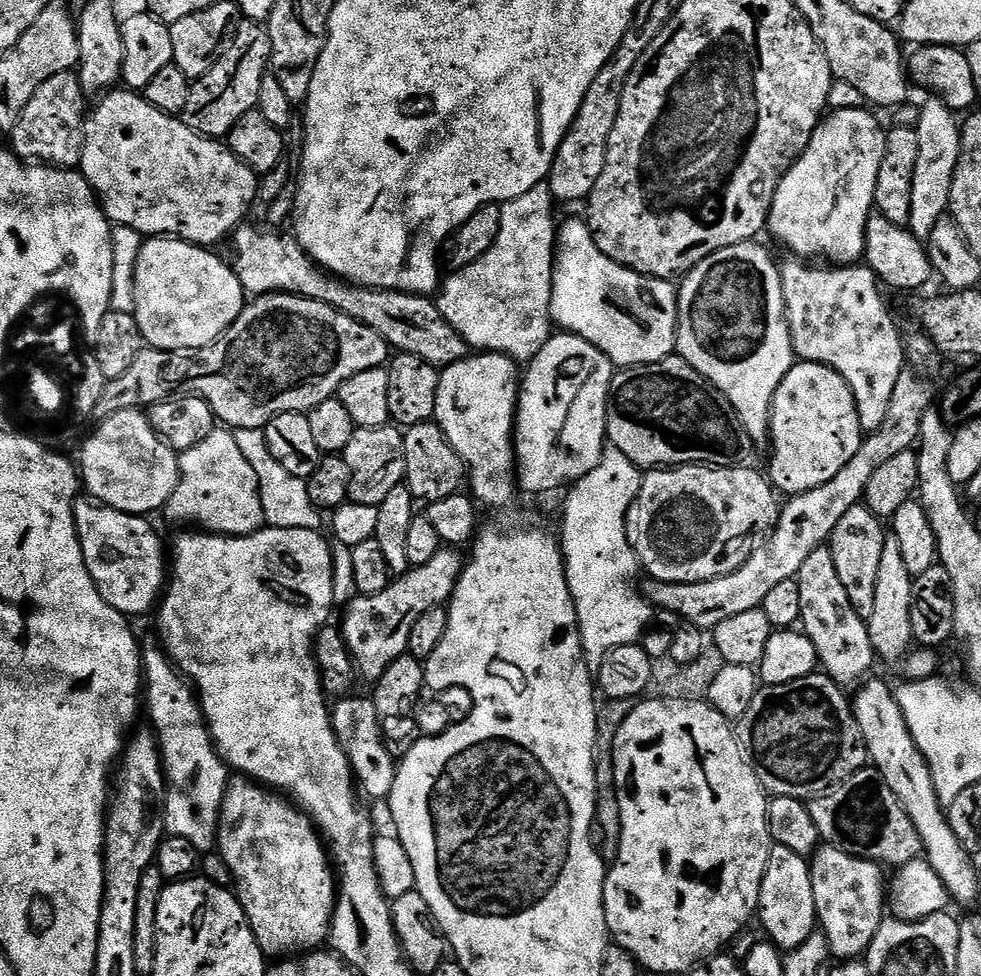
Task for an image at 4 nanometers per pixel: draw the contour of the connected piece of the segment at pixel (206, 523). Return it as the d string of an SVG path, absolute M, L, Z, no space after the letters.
M217 426L210 435L202 438L202 442L198 442L198 446L190 446L190 450L179 453L179 457L180 481L174 494L164 505L163 515L166 514L170 519L184 524L180 526L195 526L218 536L249 536L265 527L262 498L258 494L258 478L238 447L235 431Z

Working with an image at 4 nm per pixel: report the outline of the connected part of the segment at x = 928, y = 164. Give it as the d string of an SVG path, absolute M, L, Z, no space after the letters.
M932 98L919 105L916 123L916 161L910 188L910 218L907 229L925 242L934 234L934 226L949 215L951 187L962 150L962 124L957 113L944 105L943 99Z

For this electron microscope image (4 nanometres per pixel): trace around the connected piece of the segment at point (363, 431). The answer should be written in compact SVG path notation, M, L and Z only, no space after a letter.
M391 423L380 428L357 428L342 453L346 467L350 470L349 501L362 506L378 506L394 490L394 486L405 483L406 454L404 432Z

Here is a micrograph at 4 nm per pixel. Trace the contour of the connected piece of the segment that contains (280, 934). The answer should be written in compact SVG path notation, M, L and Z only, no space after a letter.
M251 778L236 779L229 783L220 807L220 829L216 838L218 853L231 872L254 938L268 958L292 958L319 949L323 945L320 943L323 940L325 943L332 931L332 915L338 895L338 876L329 849L312 817L291 799Z

